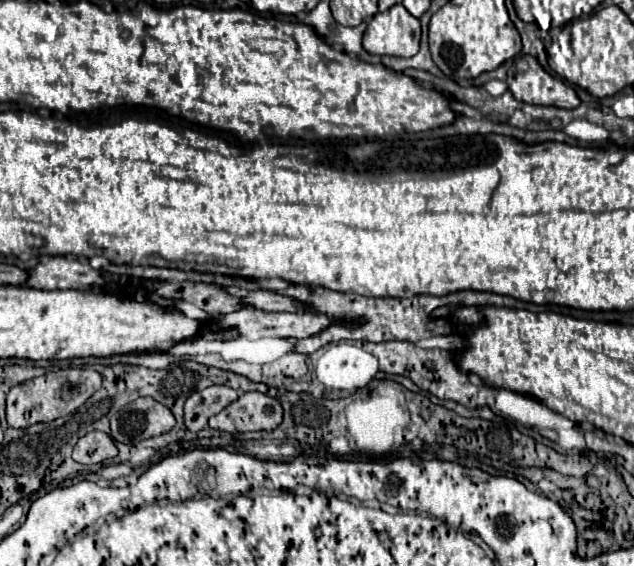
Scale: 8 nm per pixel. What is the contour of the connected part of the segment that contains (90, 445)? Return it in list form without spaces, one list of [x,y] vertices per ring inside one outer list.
[[[92,431],[78,439],[72,459],[78,463],[102,463],[106,459],[112,459],[118,455],[118,449],[110,435],[102,431]]]

